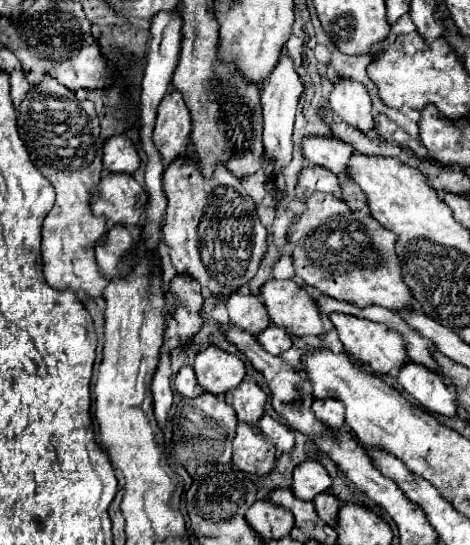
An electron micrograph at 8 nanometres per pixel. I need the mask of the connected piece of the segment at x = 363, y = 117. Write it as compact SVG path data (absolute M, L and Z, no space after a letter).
M338 76L328 96L328 104L332 112L338 118L342 118L346 124L350 124L352 128L368 132L368 134L372 132L372 126L374 126L372 102L370 102L368 90L360 82Z

